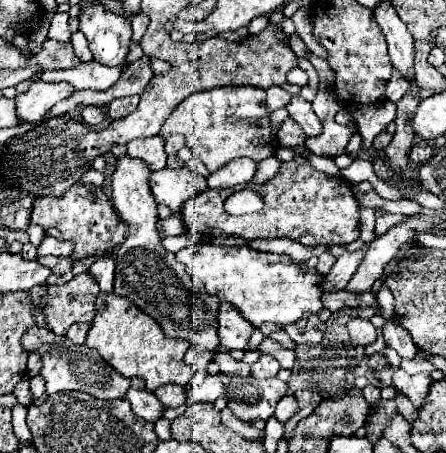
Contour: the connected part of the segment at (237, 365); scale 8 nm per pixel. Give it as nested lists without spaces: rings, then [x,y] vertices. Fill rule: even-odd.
[[[228,351],[214,353],[214,361],[220,365],[220,371],[228,377],[248,377],[250,365],[244,361],[236,361]]]

